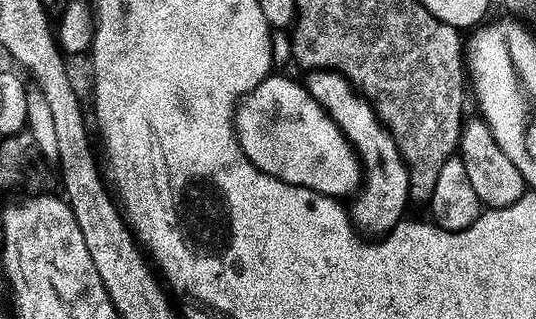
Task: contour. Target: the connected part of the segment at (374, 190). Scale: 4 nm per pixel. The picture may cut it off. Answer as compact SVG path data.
M312 69L305 74L304 84L308 95L324 107L324 111L340 127L340 131L348 139L362 163L364 174L360 188L353 194L348 205L350 220L359 230L370 235L389 233L399 221L407 216L406 204L411 204L410 195L410 168L406 166L405 159L400 155L392 135L383 125L376 111L369 101L338 73L331 69Z

